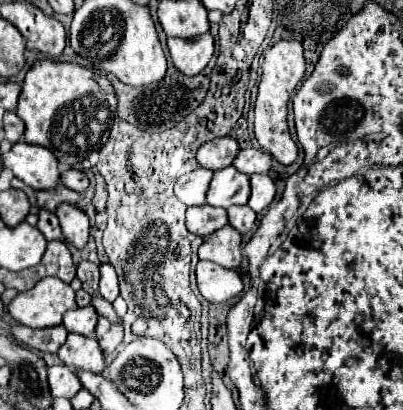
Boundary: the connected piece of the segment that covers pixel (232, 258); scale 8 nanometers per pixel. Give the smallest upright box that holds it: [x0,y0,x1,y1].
[199,225,241,269]

